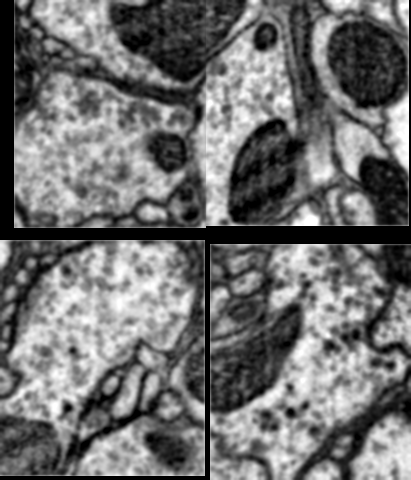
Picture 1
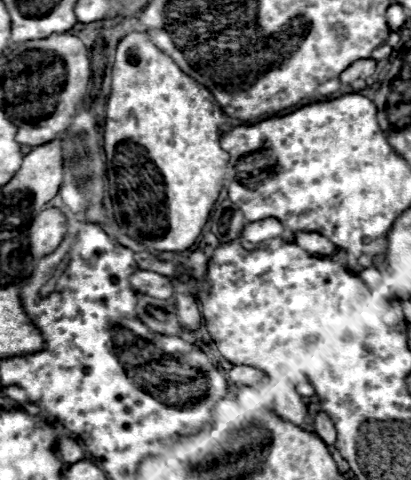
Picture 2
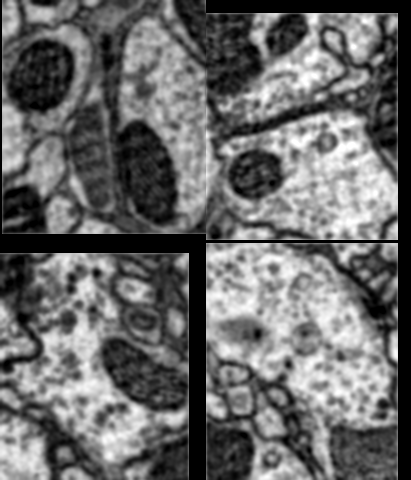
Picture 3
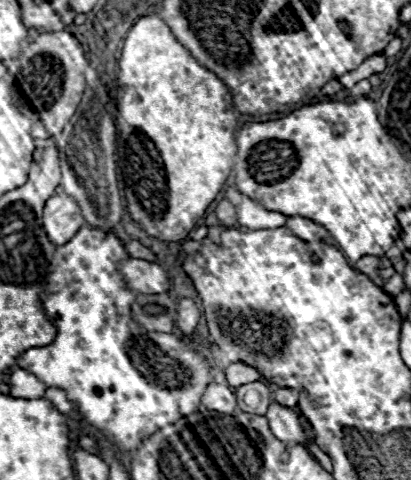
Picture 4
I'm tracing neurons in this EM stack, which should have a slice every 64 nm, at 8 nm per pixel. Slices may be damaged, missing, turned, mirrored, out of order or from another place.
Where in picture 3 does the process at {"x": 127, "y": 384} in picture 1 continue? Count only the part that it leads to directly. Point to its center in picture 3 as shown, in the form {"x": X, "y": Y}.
{"x": 270, "y": 423}

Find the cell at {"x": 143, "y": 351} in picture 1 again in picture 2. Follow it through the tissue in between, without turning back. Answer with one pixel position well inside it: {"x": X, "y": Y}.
{"x": 242, "y": 375}

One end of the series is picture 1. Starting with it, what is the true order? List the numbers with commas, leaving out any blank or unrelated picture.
1, 2, 3, 4

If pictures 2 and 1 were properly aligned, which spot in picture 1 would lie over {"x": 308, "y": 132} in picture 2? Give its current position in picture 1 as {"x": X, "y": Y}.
{"x": 109, "y": 113}

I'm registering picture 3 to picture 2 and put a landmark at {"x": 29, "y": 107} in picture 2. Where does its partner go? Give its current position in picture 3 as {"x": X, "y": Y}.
{"x": 38, "y": 95}

